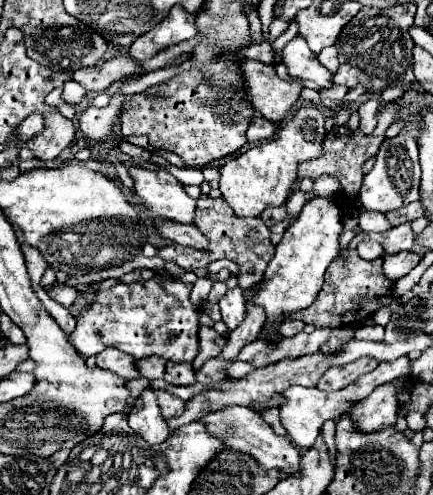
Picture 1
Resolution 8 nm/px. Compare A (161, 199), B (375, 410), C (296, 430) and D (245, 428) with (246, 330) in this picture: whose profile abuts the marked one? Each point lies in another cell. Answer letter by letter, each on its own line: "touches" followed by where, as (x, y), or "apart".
A: apart
B: apart
C: apart
D: apart

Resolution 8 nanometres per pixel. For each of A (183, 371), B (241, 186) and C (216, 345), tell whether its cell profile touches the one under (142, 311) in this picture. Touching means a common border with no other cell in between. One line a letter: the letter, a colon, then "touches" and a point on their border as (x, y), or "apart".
A: touches (178, 362)
B: apart
C: touches (198, 342)

